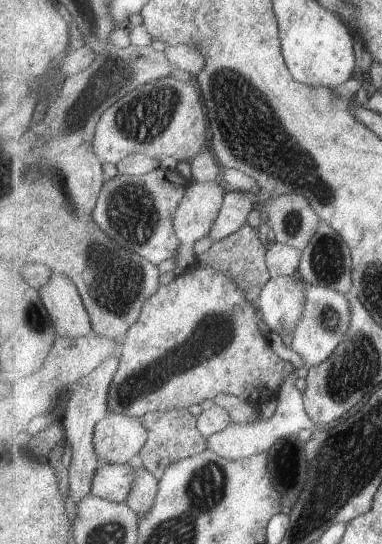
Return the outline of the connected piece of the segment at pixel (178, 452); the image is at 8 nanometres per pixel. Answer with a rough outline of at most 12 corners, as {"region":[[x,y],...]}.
{"region":[[143,415],[147,441],[137,461],[158,480],[185,457],[207,451],[197,417]]}

